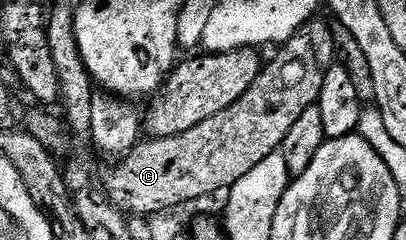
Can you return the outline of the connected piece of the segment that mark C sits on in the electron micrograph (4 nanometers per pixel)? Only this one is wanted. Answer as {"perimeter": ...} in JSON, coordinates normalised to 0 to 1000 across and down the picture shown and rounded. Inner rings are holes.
{"perimeter":[[[786,79],[759,83],[741,125],[732,125],[732,142],[712,154],[704,183],[680,213],[687,221],[660,267],[655,254],[645,271],[623,358],[613,358],[613,375],[603,375],[599,404],[574,425],[574,442],[544,458],[544,475],[525,475],[525,492],[505,492],[495,525],[475,525],[475,542],[456,542],[456,558],[436,558],[426,575],[345,579],[333,617],[300,654],[283,683],[286,700],[266,725],[259,763],[264,829],[305,892],[374,908],[387,883],[411,883],[468,833],[500,833],[527,800],[562,792],[589,742],[601,742],[623,692],[640,688],[663,642],[690,629],[702,558],[712,558],[722,508],[732,508],[751,458],[783,438],[791,358],[800,358],[800,300],[830,250],[815,100]]]}

